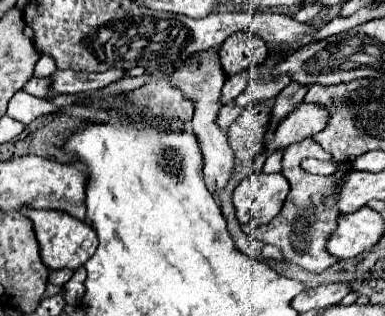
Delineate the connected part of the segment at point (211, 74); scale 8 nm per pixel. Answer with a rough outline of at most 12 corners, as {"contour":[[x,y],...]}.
{"contour":[[217,51],[197,53],[171,75],[195,101],[193,133],[203,175],[223,189],[233,149],[215,117],[225,83]]}

